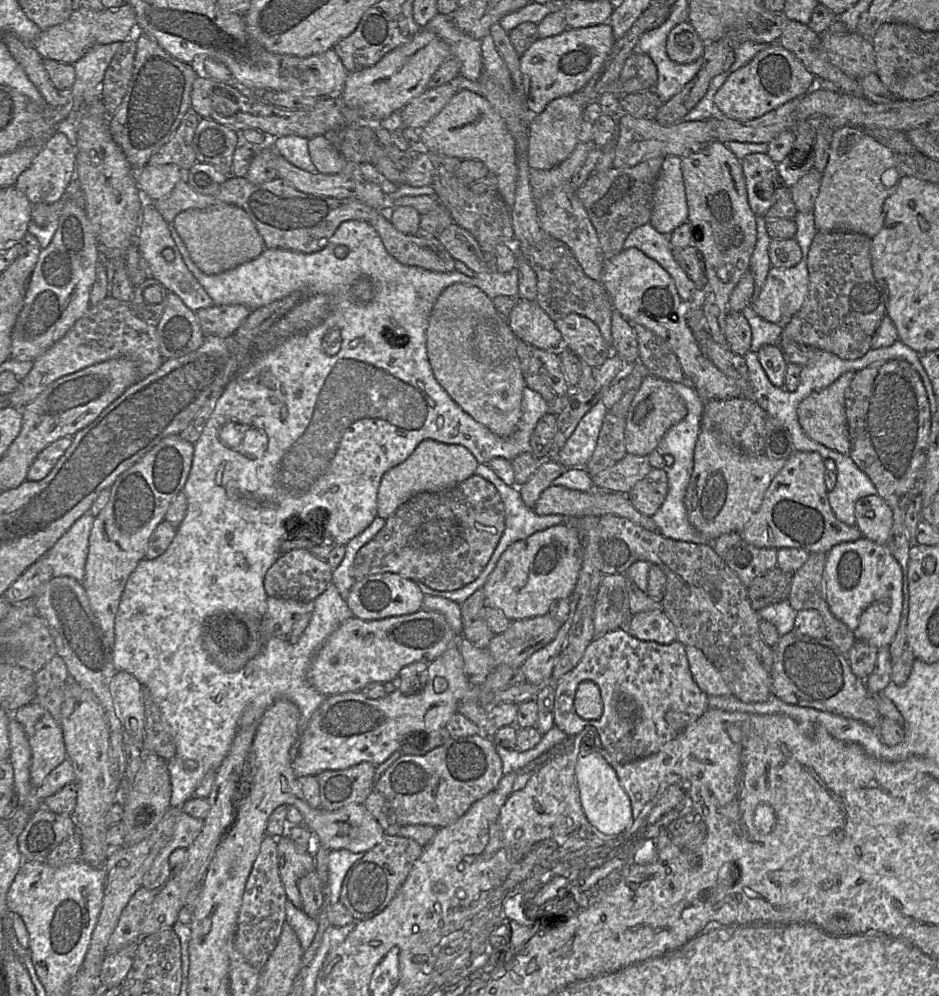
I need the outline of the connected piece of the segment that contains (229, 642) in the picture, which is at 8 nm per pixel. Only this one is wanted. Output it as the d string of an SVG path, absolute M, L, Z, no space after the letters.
M268 596L267 610L260 620L242 613L217 613L207 617L203 632L203 648L208 657L223 671L241 670L262 650L268 639L287 636L301 615L310 612L312 603Z

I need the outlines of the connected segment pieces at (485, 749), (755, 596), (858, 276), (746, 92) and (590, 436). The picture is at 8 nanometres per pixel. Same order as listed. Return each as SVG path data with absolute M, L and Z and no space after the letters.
M481 733L449 738L443 745L423 755L402 755L381 775L374 790L384 796L387 817L391 823L399 826L424 824L441 828L456 822L474 802L494 791L503 776L502 761L493 738Z
M778 566L756 577L748 586L751 606L757 612L766 606L788 598L794 573L785 572Z
M844 231L816 232L807 258L809 290L800 310L783 326L781 341L795 341L806 346L831 352L841 359L855 360L871 348L877 328L886 315L883 291L871 266L871 238Z
M778 42L758 52L753 59L734 71L718 89L714 103L724 116L752 120L808 93L814 86L815 75L794 54Z
M600 400L581 418L577 427L568 438L564 446L550 458L556 459L565 468L585 467L594 453L597 439L601 430L605 415L609 410Z

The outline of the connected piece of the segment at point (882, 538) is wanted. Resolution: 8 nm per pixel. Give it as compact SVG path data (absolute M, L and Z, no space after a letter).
M878 495L863 496L855 506L856 526L864 537L885 544L893 525L893 512Z

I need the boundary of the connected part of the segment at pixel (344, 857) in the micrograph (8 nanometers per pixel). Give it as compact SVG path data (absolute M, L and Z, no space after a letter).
M346 849L332 850L328 857L327 903L340 902L341 886L350 867L363 857L364 853L352 853Z

